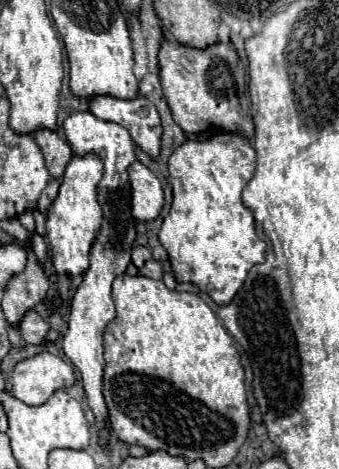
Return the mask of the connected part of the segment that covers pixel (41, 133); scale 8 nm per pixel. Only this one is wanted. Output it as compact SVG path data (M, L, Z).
M37 129L35 141L41 147L41 153L45 157L45 165L47 165L51 179L59 179L63 175L67 161L73 157L71 147L63 139L59 139L59 135L55 131L47 131L47 129Z

